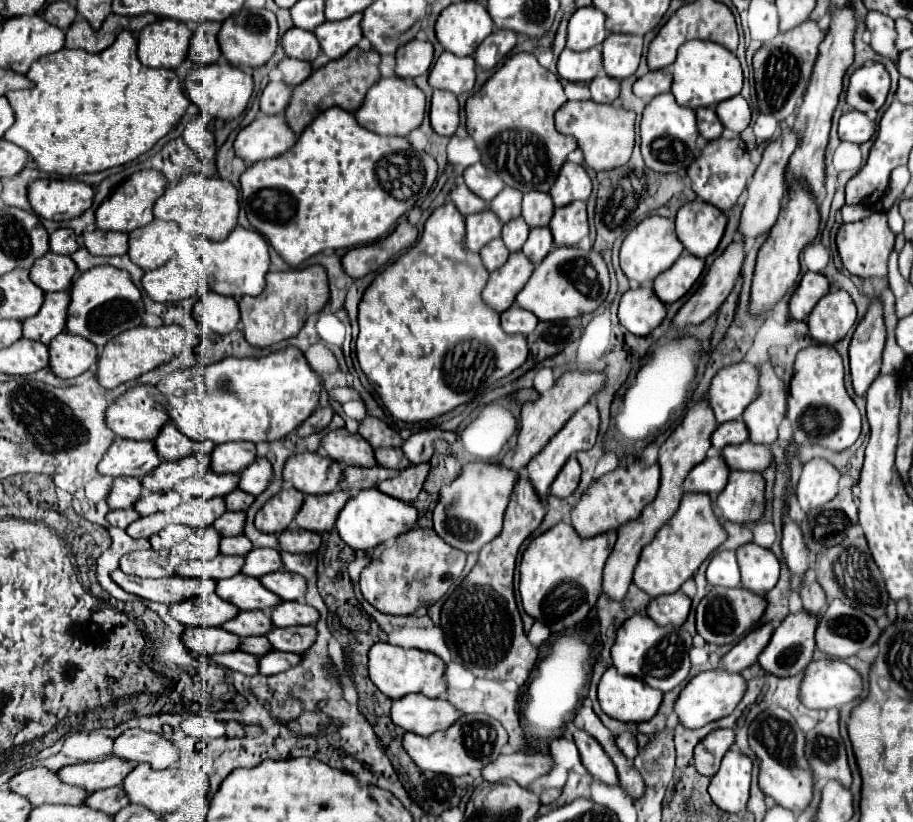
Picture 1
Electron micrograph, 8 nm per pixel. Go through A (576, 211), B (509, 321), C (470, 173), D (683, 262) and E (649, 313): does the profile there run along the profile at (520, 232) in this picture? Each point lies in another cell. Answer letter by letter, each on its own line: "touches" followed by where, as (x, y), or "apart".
A: apart
B: apart
C: apart
D: apart
E: apart

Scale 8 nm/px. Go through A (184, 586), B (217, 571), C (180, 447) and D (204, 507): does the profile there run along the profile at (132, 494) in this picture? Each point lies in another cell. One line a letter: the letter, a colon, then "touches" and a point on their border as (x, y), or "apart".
A: apart
B: apart
C: apart
D: apart

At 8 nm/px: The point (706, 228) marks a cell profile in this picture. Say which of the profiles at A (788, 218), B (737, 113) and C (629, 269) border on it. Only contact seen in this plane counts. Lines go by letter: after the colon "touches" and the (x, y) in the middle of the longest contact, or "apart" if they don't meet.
A: apart
B: apart
C: touches (677, 235)

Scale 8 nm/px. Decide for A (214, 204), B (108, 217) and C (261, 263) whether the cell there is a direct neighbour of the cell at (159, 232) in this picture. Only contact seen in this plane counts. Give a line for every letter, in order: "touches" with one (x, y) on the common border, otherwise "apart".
A: touches (167, 220)
B: touches (141, 226)
C: touches (173, 241)

